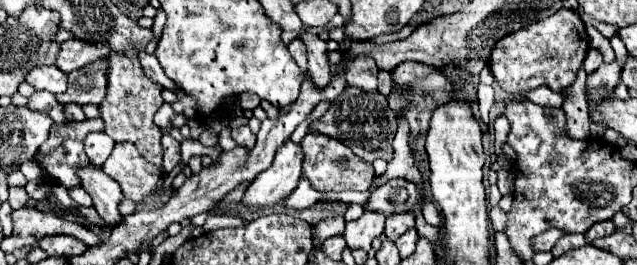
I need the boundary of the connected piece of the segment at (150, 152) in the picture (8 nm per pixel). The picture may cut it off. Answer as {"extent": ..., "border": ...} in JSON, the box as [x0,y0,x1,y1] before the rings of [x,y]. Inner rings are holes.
{"extent":[100,54,164,164],"border":[[[110,54],[110,82],[108,82],[108,96],[100,104],[100,112],[104,118],[104,132],[114,140],[122,142],[128,140],[132,142],[140,154],[152,162],[152,164],[162,164],[162,144],[160,144],[160,128],[152,122],[152,116],[156,110],[164,104],[160,92],[162,86],[156,82],[150,82],[138,62],[134,62],[134,54]]]}

